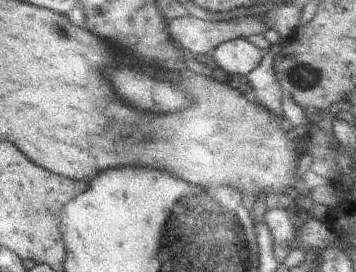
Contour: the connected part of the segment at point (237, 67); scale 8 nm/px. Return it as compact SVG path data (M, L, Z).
M235 38L219 44L212 52L214 62L230 74L247 74L260 64L267 50L260 50L245 38Z

